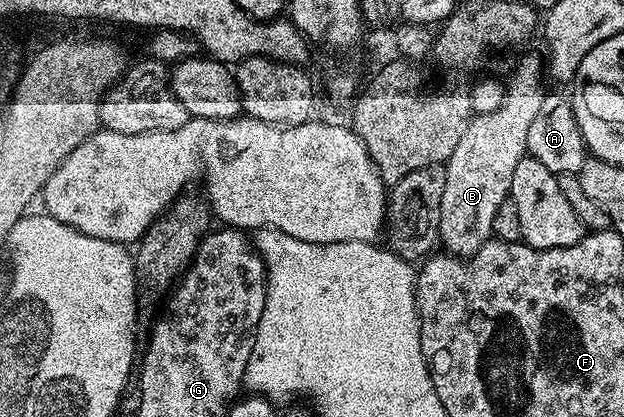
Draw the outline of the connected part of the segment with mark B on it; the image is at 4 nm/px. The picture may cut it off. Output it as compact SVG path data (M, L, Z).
M535 54L525 55L516 64L511 79L506 79L507 91L501 108L497 108L497 112L475 114L465 132L461 132L453 156L445 163L445 188L441 192L439 241L446 253L469 258L492 237L493 216L497 216L497 208L508 201L513 171L527 154L529 124L533 124L533 116L543 112L543 74L545 78L544 59Z

